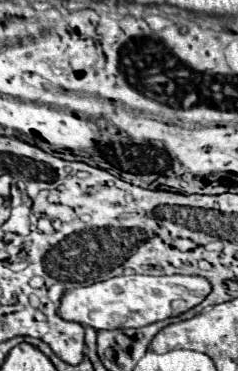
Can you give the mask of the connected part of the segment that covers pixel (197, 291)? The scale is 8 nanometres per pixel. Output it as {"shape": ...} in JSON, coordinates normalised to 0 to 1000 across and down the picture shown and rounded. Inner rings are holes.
{"shape":[[[508,741],[374,774],[324,774],[265,795],[248,849],[273,865],[324,865],[391,887],[550,887],[609,881],[651,865],[752,854],[836,822],[887,790],[887,763],[861,747],[634,747],[634,741]]]}

